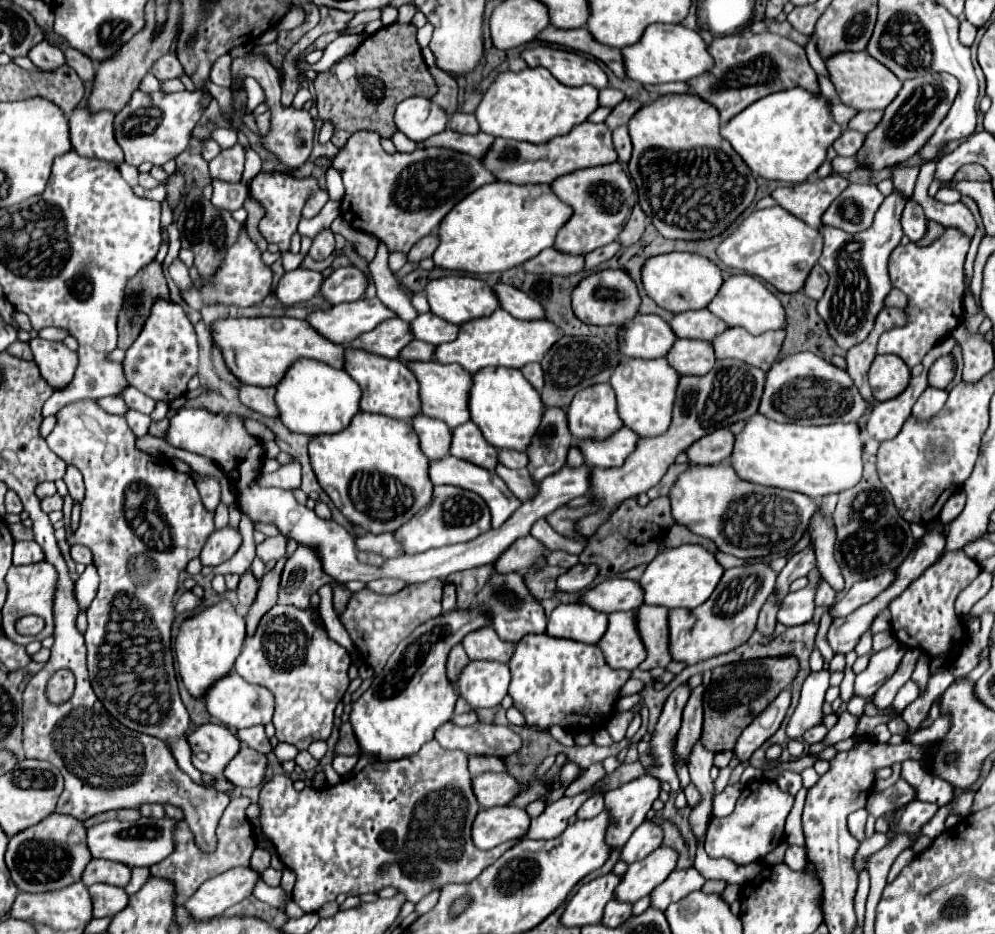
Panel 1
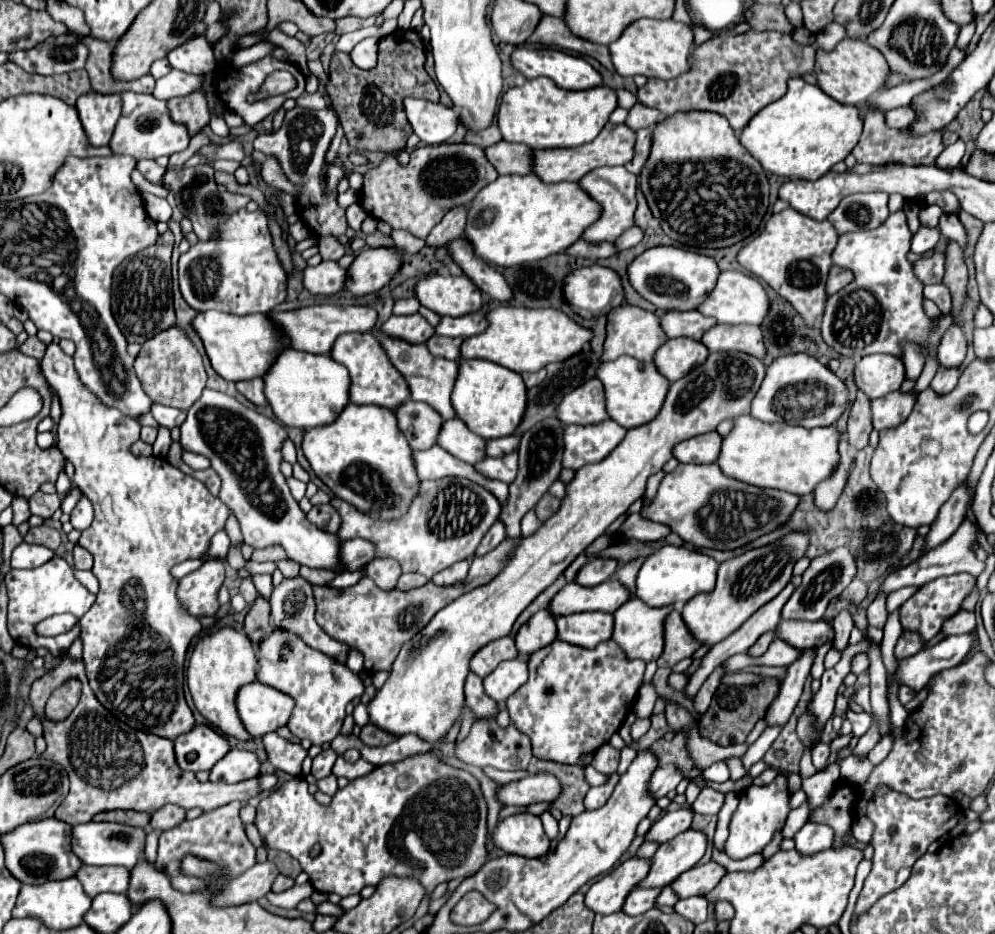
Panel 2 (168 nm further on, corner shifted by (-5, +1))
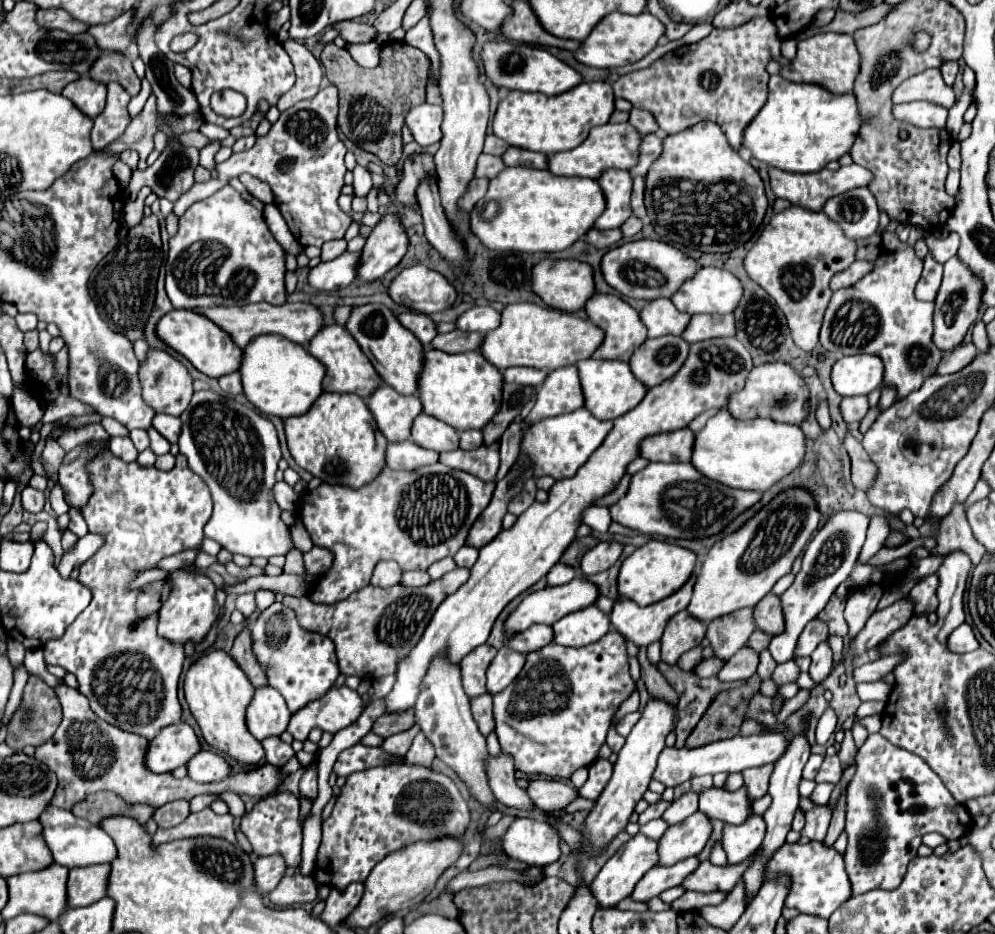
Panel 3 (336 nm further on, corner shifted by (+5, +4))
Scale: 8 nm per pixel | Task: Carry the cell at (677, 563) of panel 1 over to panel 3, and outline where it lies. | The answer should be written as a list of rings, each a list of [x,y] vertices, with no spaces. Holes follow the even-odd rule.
[[[654,539],[654,541],[646,543],[644,547],[638,547],[622,563],[620,575],[618,575],[618,593],[622,597],[636,601],[642,607],[658,603],[666,597],[670,597],[672,593],[676,593],[690,579],[694,567],[696,567],[696,553],[692,553],[690,549],[684,549],[680,545],[674,545],[674,543]]]

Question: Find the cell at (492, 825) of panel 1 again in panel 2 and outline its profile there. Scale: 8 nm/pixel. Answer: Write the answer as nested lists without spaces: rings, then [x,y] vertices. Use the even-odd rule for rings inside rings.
[[[526,812],[504,818],[496,826],[492,840],[506,854],[516,854],[524,858],[538,858],[550,852],[550,838],[542,828],[540,818]]]

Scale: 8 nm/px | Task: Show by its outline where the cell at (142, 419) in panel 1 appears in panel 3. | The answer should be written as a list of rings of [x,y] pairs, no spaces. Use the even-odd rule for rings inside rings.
[[[132,429],[132,431],[130,431],[130,439],[132,439],[132,443],[136,445],[138,451],[144,451],[144,449],[150,445],[148,433],[146,433],[144,429]]]

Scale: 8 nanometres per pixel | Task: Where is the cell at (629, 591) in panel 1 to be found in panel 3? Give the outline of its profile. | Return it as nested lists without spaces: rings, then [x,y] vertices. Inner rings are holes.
[[[572,579],[570,583],[566,585],[560,585],[560,587],[544,587],[540,591],[534,591],[530,593],[528,597],[522,599],[522,603],[512,611],[512,615],[508,617],[506,621],[506,635],[512,637],[516,631],[522,631],[534,623],[546,623],[546,625],[554,625],[560,617],[572,613],[572,611],[580,611],[580,609],[586,609],[588,605],[596,603],[596,599],[600,597],[600,589],[590,583],[588,579]]]

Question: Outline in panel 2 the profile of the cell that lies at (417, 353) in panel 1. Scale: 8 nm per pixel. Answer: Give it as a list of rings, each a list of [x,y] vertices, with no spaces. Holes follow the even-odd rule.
[[[432,336],[426,342],[426,346],[434,356],[442,356],[442,358],[448,358],[448,360],[460,360],[458,348],[462,346],[462,340],[450,340],[446,336]]]

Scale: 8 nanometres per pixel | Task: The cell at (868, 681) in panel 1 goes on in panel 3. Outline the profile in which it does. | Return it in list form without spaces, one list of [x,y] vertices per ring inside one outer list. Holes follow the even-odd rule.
[[[962,623],[956,631],[952,631],[946,645],[952,653],[968,653],[968,651],[978,649],[978,641],[976,641],[972,627],[968,623]]]

